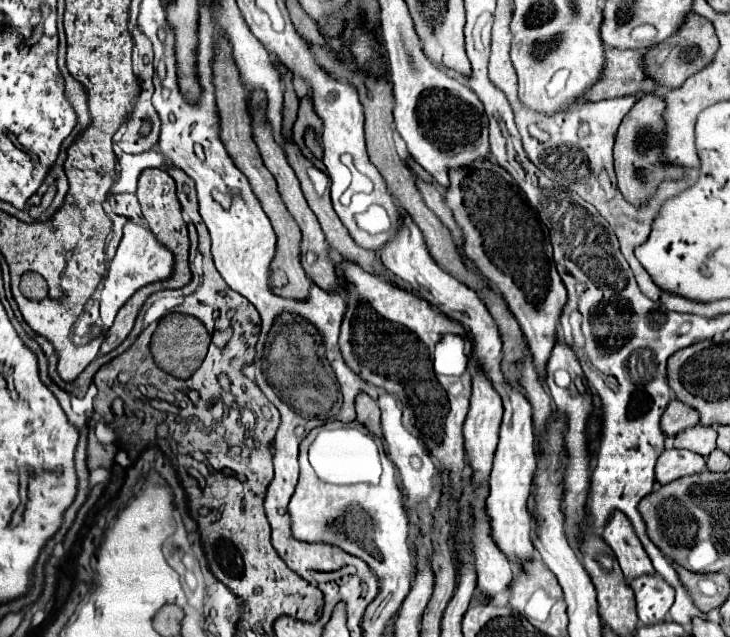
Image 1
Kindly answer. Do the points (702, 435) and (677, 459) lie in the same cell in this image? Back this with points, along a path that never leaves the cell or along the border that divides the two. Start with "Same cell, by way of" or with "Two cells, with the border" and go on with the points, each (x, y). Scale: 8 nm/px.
Two cells, with the border (675, 448), (691, 450), (691, 452), (696, 452), (698, 455), (706, 457)

